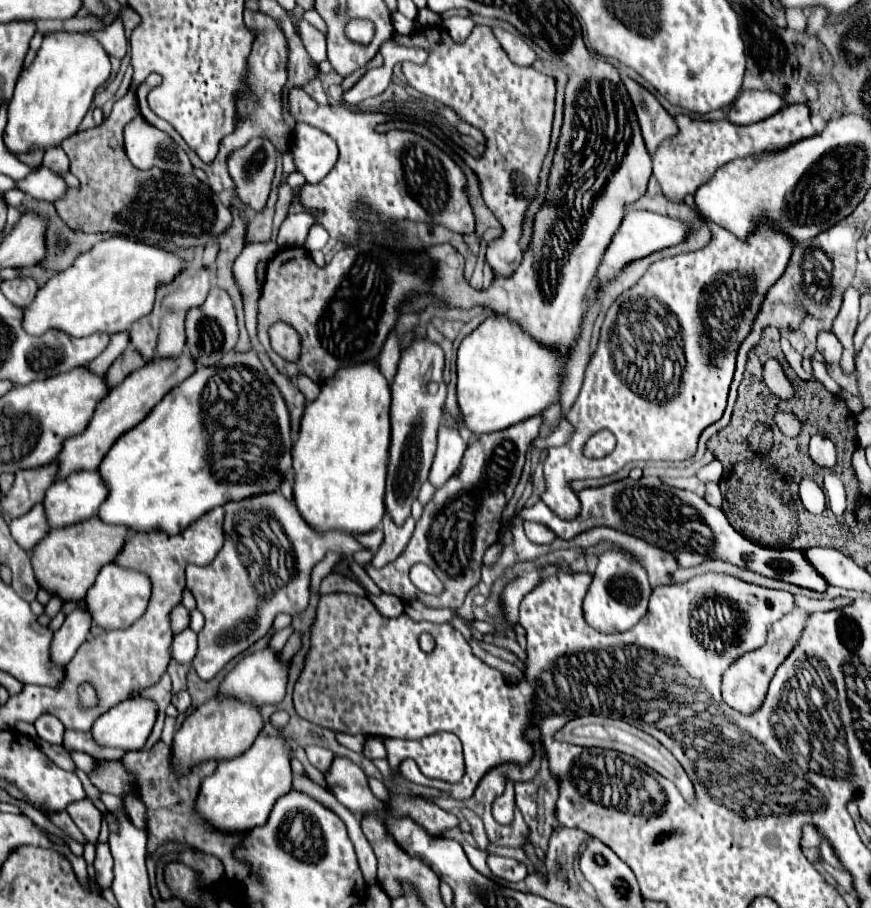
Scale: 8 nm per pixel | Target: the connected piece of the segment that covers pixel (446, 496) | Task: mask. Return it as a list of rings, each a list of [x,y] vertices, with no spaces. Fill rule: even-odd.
[[[539,414],[519,424],[513,424],[501,432],[479,436],[473,444],[469,444],[463,454],[459,472],[443,488],[439,488],[433,500],[425,506],[423,516],[415,526],[415,534],[401,554],[403,562],[391,562],[381,570],[365,566],[367,574],[375,580],[375,584],[383,592],[395,594],[403,602],[419,600],[431,608],[459,608],[467,592],[479,582],[481,560],[485,550],[499,538],[503,506],[513,496],[513,490],[523,472],[527,448],[531,440],[539,436],[541,426],[543,416]],[[417,562],[431,566],[433,572],[447,584],[443,594],[423,594],[411,584],[409,568]]]

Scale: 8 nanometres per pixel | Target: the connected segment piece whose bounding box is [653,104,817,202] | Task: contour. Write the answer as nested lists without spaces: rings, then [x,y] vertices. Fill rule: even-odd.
[[[785,104],[779,112],[773,116],[749,124],[749,126],[737,126],[731,124],[729,120],[715,120],[715,122],[705,122],[705,120],[693,120],[689,116],[677,114],[675,118],[679,132],[673,138],[667,138],[655,152],[653,156],[653,176],[657,178],[663,196],[669,202],[683,202],[689,192],[699,190],[713,174],[739,158],[747,156],[759,156],[759,154],[773,154],[781,152],[781,148],[789,148],[793,142],[811,138],[815,132],[811,124],[811,114],[807,106],[801,104]]]

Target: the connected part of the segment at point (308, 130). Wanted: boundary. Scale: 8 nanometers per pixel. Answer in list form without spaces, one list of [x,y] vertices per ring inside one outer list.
[[[297,124],[293,130],[293,164],[307,182],[321,182],[337,162],[337,144],[321,130],[309,124]]]

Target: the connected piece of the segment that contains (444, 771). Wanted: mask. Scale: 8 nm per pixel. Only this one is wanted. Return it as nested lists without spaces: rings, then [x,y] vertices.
[[[437,732],[433,736],[427,736],[423,740],[385,740],[385,748],[389,752],[389,764],[393,770],[399,770],[401,760],[413,758],[419,766],[419,770],[425,776],[447,780],[447,782],[459,782],[465,774],[465,760],[461,754],[461,740],[455,734],[449,732]]]

